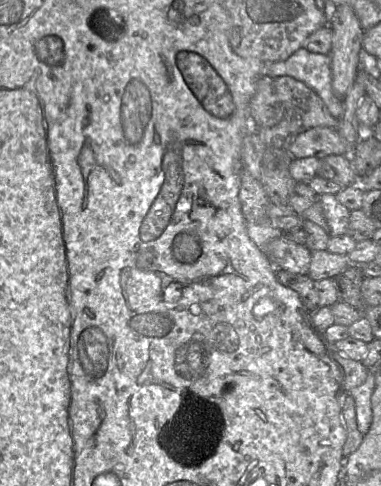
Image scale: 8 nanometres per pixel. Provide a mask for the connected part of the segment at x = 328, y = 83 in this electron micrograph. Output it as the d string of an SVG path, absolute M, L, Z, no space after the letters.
M301 47L284 61L266 64L266 74L273 78L290 76L303 82L323 100L331 115L340 120L344 102L333 92L331 61L330 54L313 53Z

